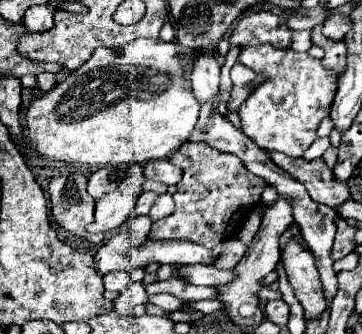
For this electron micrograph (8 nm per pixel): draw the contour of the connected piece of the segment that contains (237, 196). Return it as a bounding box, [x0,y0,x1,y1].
[148,143,266,249]

